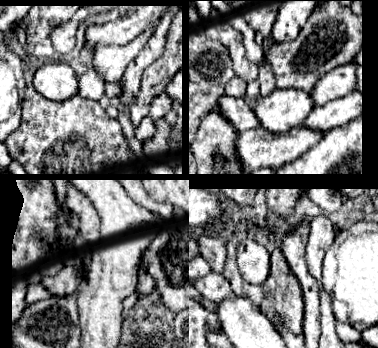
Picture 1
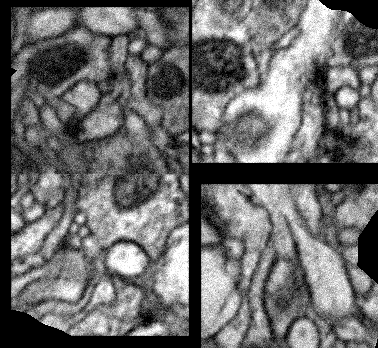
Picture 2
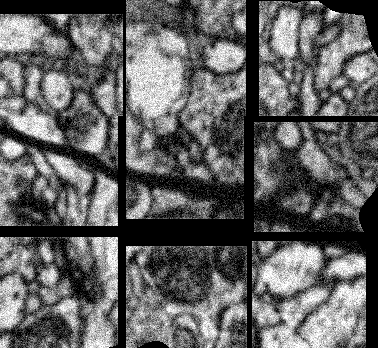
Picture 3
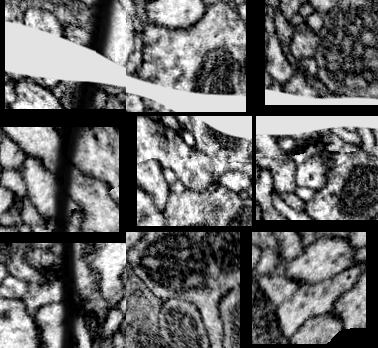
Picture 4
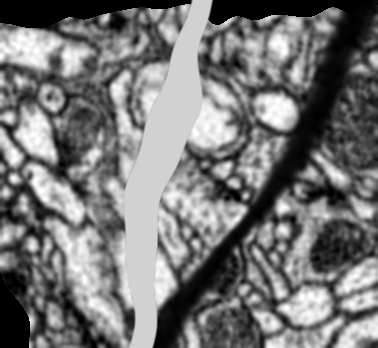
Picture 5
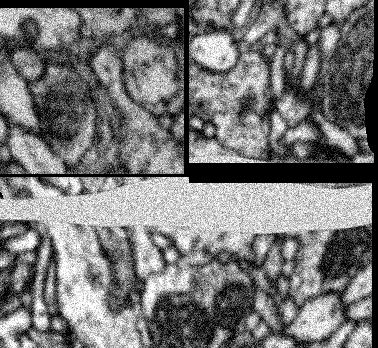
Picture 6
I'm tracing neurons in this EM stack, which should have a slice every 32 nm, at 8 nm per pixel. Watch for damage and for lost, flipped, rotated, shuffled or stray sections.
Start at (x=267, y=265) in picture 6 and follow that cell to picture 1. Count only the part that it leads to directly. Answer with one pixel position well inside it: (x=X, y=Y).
(x=76, y=155)

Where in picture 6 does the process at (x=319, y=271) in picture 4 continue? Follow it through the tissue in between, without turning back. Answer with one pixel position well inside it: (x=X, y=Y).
(x=320, y=319)

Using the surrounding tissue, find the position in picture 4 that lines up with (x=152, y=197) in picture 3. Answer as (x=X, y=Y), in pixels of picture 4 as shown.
(x=167, y=215)

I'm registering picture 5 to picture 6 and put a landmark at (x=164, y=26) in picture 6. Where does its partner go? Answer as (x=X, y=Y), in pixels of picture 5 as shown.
(x=204, y=57)

